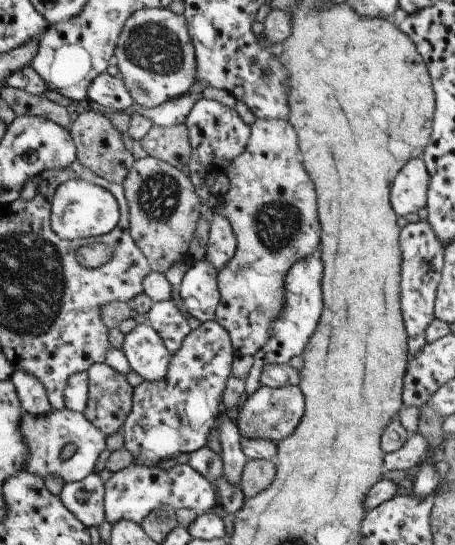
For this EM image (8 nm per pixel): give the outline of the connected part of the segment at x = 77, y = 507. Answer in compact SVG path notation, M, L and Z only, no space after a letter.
M89 474L78 482L66 483L59 495L63 505L88 529L106 519L104 512L105 485L100 474Z

